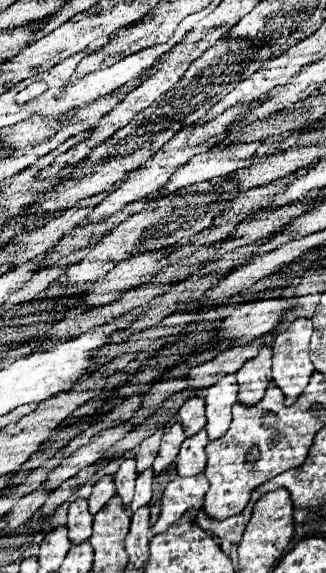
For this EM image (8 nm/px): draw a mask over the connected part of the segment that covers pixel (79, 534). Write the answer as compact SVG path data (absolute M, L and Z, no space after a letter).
M75 499L69 505L67 513L67 529L71 543L81 543L91 537L91 521L93 515L87 509L87 499Z

